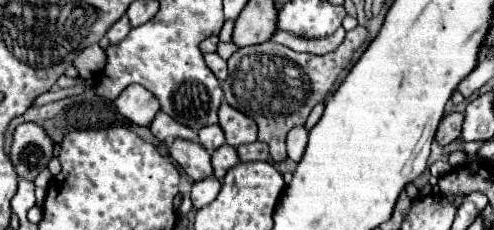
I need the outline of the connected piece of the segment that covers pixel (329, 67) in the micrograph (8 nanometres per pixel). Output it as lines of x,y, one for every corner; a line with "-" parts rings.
355,27
347,31
345,41
339,49
327,55
311,55
311,53
295,53
289,47
277,43
263,43
253,47
239,49
229,63
229,77
223,81
225,101
239,109
241,113
255,119
259,127
259,141
269,145
269,153
273,161
285,161
285,135
295,125
305,125
311,109
323,101
339,73
349,65
353,53
361,47
367,37
365,27

